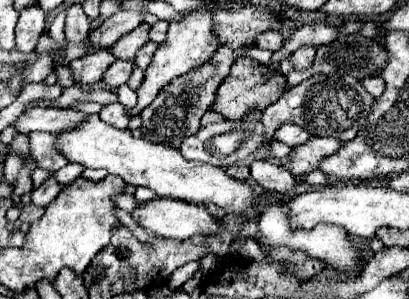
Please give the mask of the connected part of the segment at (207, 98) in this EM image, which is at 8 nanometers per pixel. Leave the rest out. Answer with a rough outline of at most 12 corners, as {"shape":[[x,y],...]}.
{"shape":[[220,46],[144,108],[142,138],[178,148],[196,134],[242,48]]}

